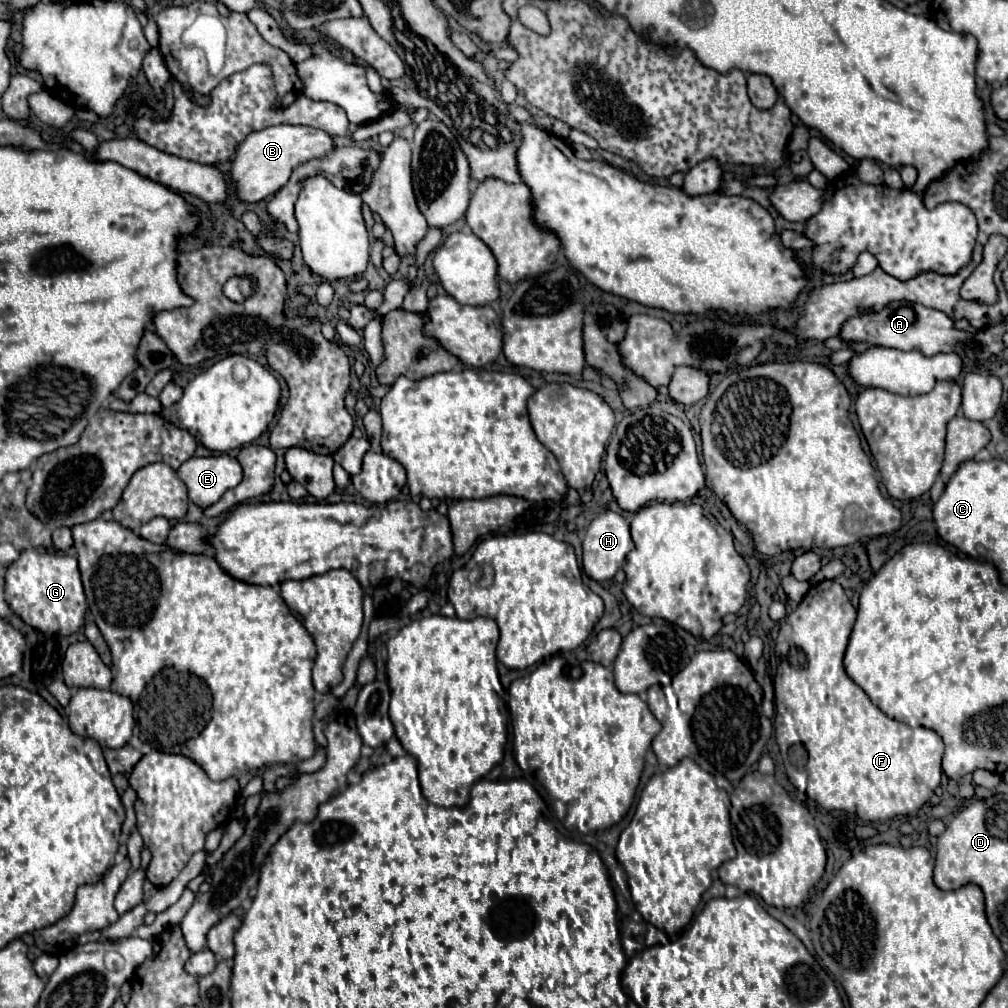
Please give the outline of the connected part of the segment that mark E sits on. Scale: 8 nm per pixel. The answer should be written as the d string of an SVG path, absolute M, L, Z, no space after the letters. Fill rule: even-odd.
M229 454L207 458L193 456L181 464L177 476L187 486L189 500L193 500L201 508L209 508L229 488L235 488L241 482L243 470L237 458Z

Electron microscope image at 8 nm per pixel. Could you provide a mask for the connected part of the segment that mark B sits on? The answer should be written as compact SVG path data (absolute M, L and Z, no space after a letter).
M277 124L257 132L251 132L235 152L231 160L231 182L235 184L237 198L245 204L261 202L263 198L275 194L283 188L291 176L291 170L303 164L309 158L325 156L333 150L333 138L311 126L293 126L293 124Z

